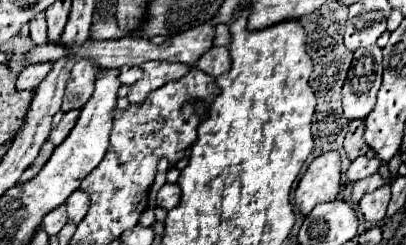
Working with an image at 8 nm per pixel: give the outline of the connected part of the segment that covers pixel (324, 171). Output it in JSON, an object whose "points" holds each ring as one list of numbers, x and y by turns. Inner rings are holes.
{"points":[[324,152,318,158,314,158,306,174,302,176,294,194,294,202,306,216,316,204,334,200,338,192,340,192,340,154]]}

